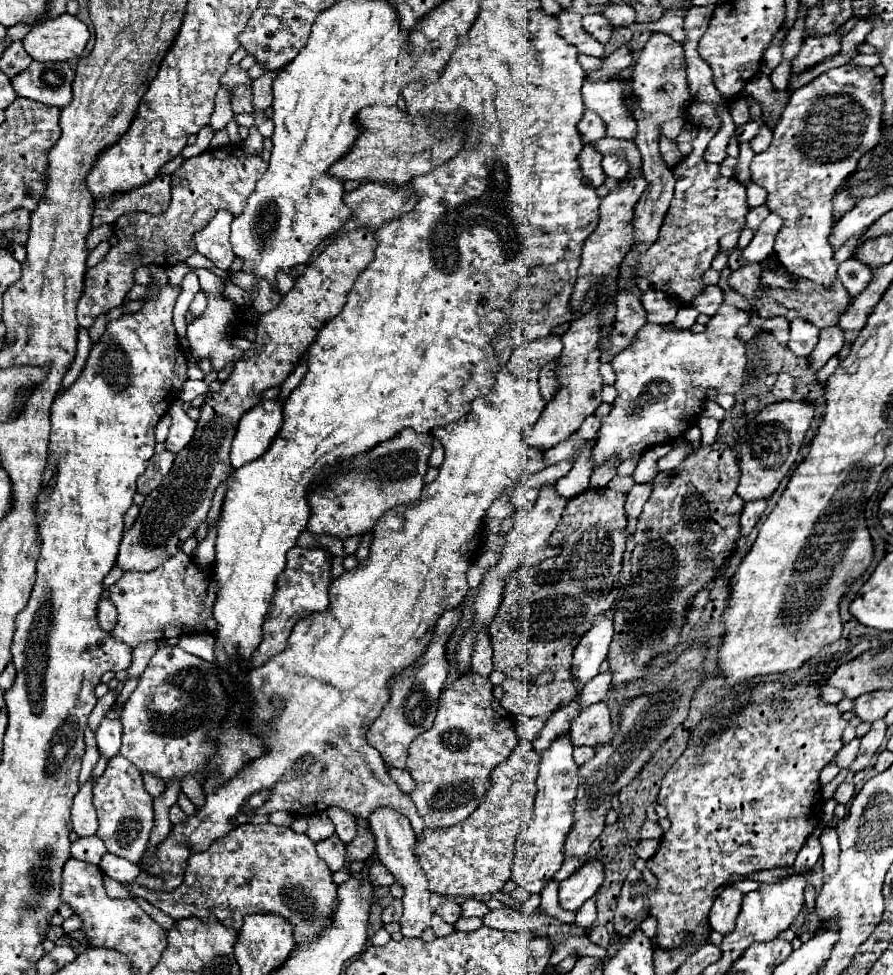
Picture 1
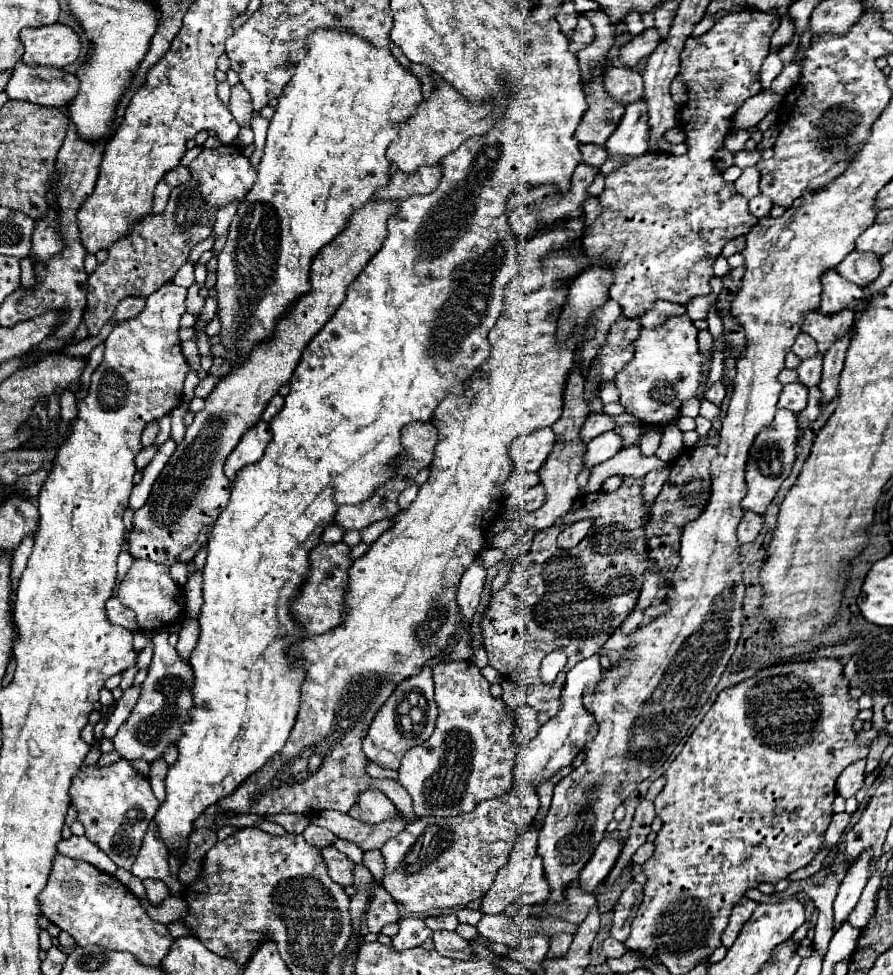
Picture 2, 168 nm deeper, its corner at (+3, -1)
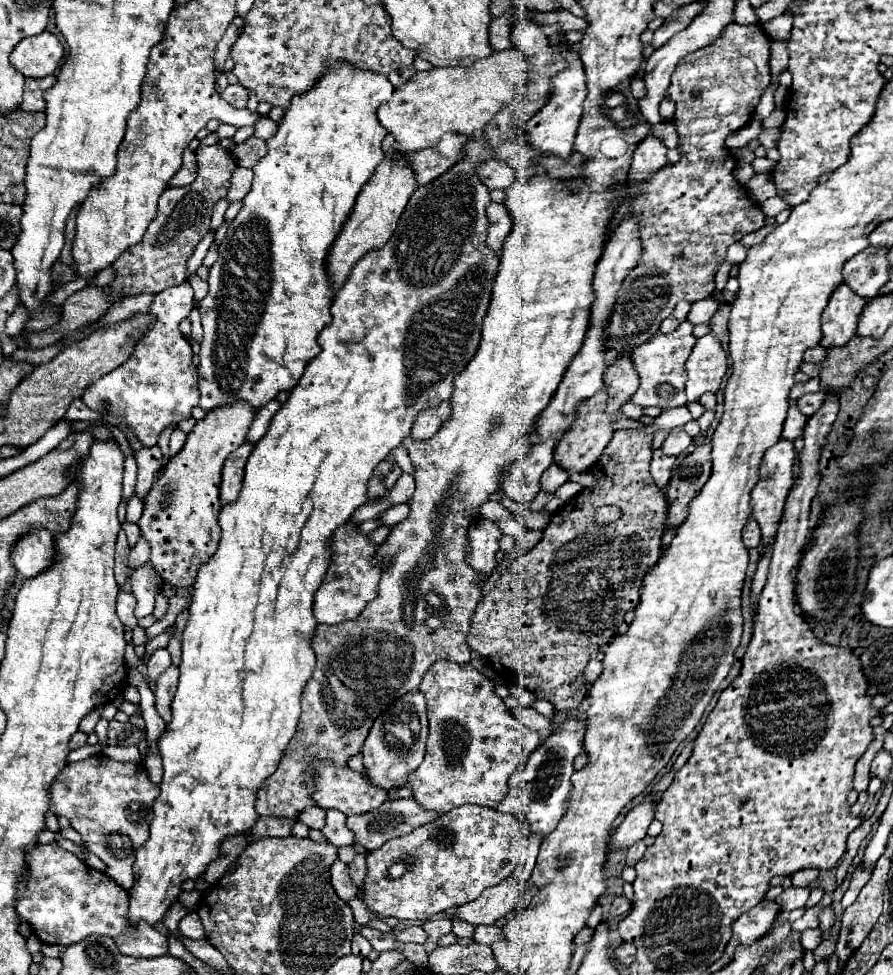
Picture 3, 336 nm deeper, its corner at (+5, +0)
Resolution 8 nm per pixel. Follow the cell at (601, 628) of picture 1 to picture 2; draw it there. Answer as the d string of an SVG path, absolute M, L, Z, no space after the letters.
M600 655L588 657L580 663L576 663L568 675L566 685L562 689L560 697L560 711L540 727L538 735L516 755L514 765L514 781L516 783L532 783L538 785L540 781L550 779L560 767L566 767L572 763L572 759L578 755L578 751L584 749L584 743L594 737L596 733L596 721L594 715L584 707L582 697L586 687L594 687L602 679L602 667L600 667Z

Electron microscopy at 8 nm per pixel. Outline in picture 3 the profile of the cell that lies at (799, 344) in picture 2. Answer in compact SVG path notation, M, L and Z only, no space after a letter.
M816 346L816 348L810 348L810 352L806 352L804 354L804 362L812 362L812 364L820 364L820 362L824 362L824 358L826 358L826 350L822 348L822 346Z

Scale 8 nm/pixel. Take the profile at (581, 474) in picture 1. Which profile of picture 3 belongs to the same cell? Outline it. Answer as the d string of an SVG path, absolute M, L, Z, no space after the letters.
M686 406L670 408L670 410L666 410L666 412L662 412L662 416L658 416L658 418L654 420L654 424L650 424L650 426L646 426L646 428L640 428L640 430L644 430L644 432L654 432L654 434L656 434L656 432L662 430L662 428L672 430L672 428L684 426L684 424L690 422L690 420L692 420L692 416L690 416L690 412L688 412Z

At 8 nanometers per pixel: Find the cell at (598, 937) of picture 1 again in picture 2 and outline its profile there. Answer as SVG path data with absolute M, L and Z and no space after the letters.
M606 937L604 941L602 941L602 953L606 955L606 957L620 957L620 955L624 955L624 947L622 947L622 943L620 941L616 941L616 939L612 939L612 937Z

